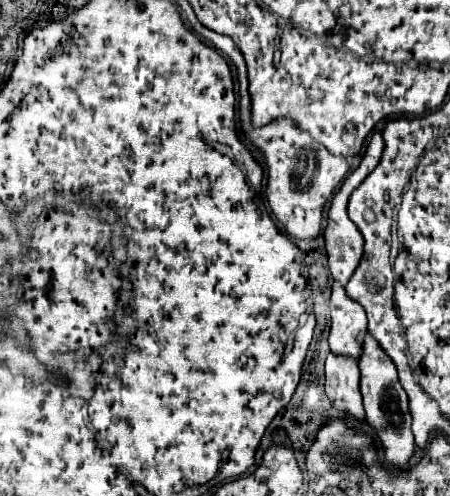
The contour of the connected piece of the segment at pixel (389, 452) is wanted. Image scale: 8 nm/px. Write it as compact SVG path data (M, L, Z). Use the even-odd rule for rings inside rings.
M367 332L363 338L363 352L359 356L359 368L361 368L361 394L363 394L363 408L367 414L367 422L375 426L375 434L381 440L385 458L395 464L403 466L415 452L415 438L411 434L411 416L407 408L407 394L403 392L403 386L399 384L397 370L393 360L383 352L379 342Z

